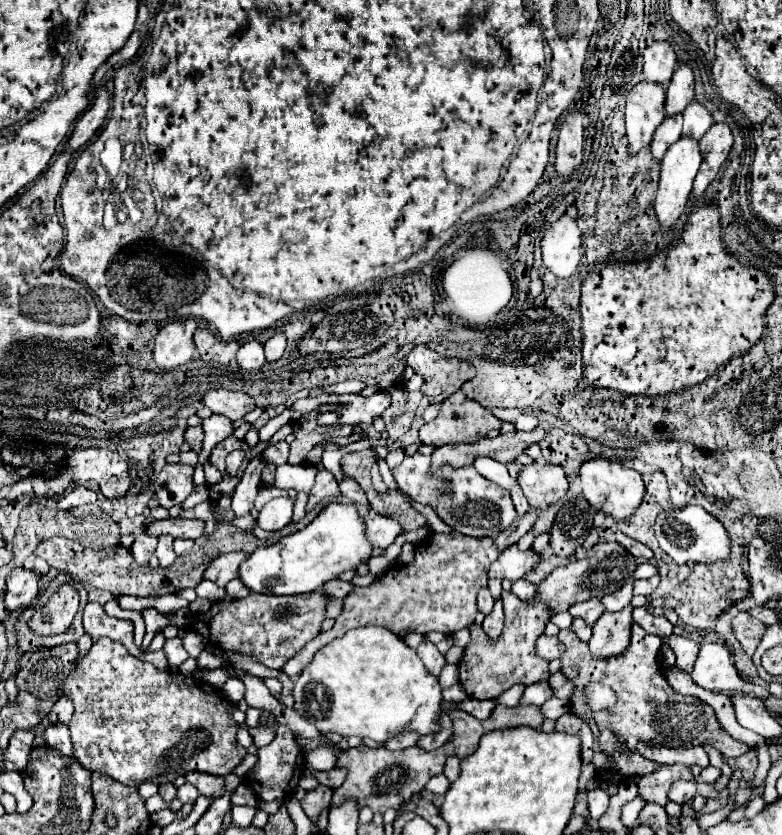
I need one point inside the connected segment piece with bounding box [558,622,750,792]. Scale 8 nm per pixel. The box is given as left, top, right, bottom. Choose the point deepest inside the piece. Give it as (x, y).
(646, 706)

